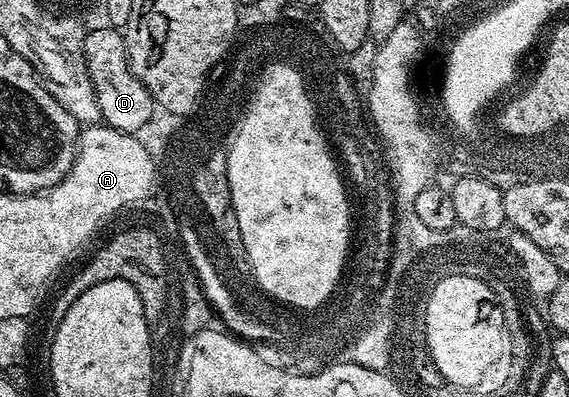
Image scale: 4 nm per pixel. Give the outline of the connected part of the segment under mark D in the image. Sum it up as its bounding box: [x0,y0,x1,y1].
[85,27,154,134]

